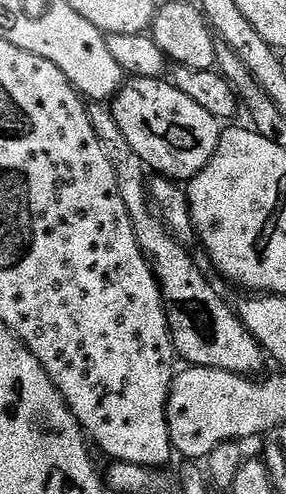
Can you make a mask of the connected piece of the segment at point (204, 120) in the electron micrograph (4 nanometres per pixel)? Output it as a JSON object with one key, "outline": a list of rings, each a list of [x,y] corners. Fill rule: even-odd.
{"outline":[[[131,78],[115,95],[109,106],[117,128],[141,156],[144,167],[158,177],[186,184],[196,178],[217,152],[221,122],[200,104],[163,78]]]}

